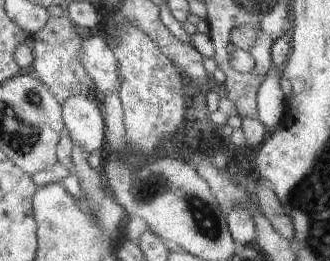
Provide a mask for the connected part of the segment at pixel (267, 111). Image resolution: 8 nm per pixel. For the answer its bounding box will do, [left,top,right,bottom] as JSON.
[258,66,287,131]

